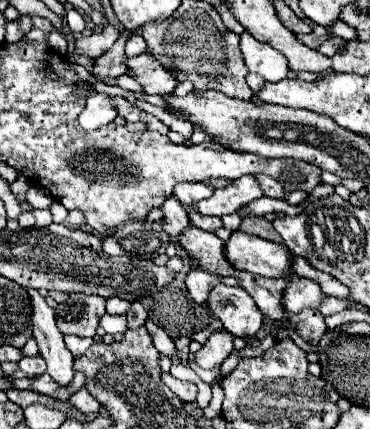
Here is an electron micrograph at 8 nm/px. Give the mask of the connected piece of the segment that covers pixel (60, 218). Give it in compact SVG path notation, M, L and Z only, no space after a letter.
M54 200L50 206L50 212L53 217L53 222L58 224L64 224L66 217L68 216L67 209L58 200Z

